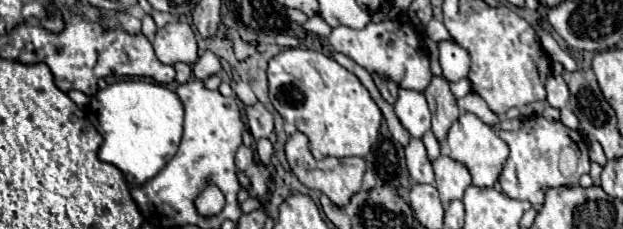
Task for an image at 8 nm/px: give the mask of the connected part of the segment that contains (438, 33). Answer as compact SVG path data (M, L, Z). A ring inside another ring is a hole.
M432 19L432 21L426 25L426 33L428 33L428 37L430 37L432 41L436 41L436 43L440 43L440 41L452 41L448 29L446 29L440 21L436 21L436 19Z

